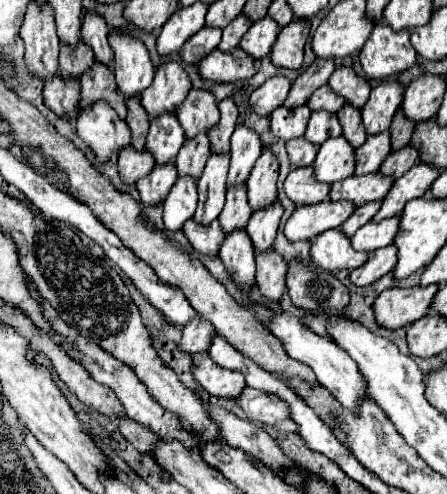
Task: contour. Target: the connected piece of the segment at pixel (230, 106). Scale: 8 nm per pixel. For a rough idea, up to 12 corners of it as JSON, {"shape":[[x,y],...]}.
{"shape":[[233,98],[219,102],[221,120],[207,132],[213,154],[229,152],[239,116]]}

